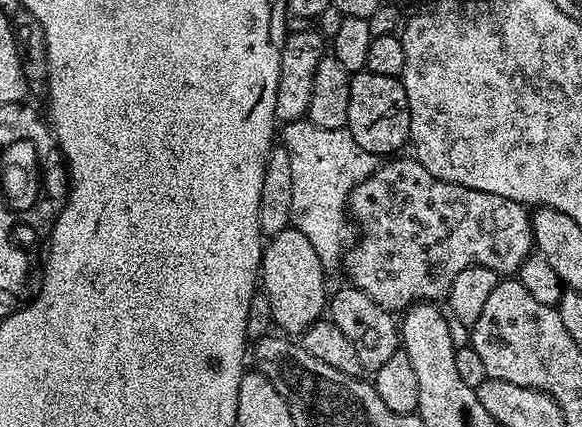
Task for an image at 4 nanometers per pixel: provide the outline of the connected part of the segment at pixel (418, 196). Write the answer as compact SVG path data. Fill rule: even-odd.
M416 159L409 160L394 161L388 166L385 164L368 180L362 181L353 196L349 198L348 205L352 210L353 216L355 213L366 229L366 238L363 239L360 249L352 261L351 284L353 288L364 291L375 303L382 305L385 309L400 311L414 300L420 303L434 303L439 300L437 297L445 298L452 287L452 279L456 279L456 275L460 275L460 271L464 271L469 265L484 265L489 269L493 269L499 275L517 274L523 259L529 256L535 248L534 232L530 230L531 216L522 210L525 208L519 202L513 201L512 199L504 199L500 195L492 195L491 193L476 191L463 185L453 185L447 181L436 179L419 161Z

